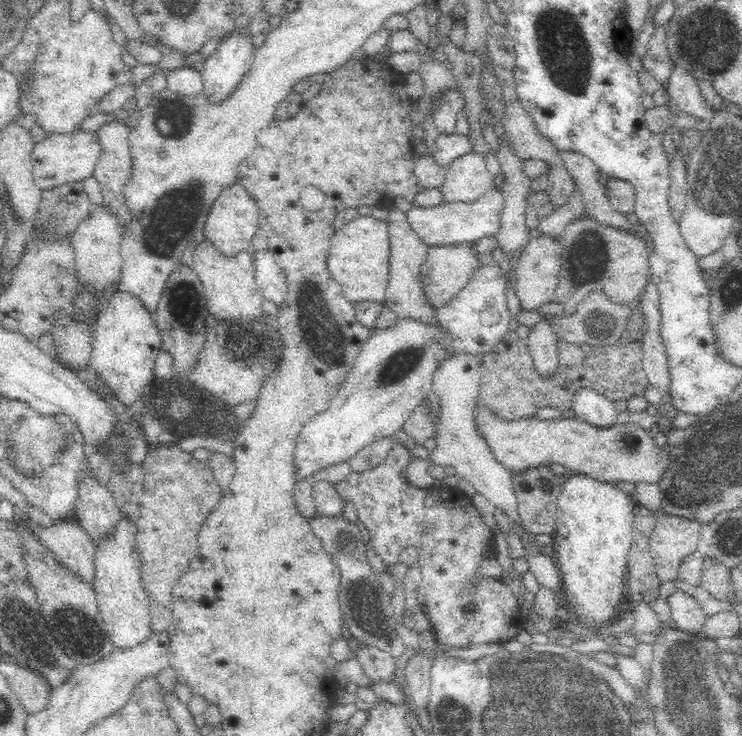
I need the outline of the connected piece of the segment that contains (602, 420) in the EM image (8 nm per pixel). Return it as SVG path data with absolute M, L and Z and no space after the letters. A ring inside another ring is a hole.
M580 389L573 400L575 417L592 424L595 428L606 429L617 425L618 412L614 402L590 389Z

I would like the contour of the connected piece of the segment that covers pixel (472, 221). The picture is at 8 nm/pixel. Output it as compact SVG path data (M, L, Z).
M499 184L488 189L474 202L440 203L433 207L414 207L407 212L412 228L424 237L429 246L471 243L478 238L495 237L501 227L501 214L505 207L503 189Z

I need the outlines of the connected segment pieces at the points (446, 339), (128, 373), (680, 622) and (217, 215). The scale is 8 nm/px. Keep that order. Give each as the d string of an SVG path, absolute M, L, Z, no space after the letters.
M490 253L476 257L476 266L471 271L468 282L443 306L434 307L433 314L426 320L412 317L398 317L388 328L375 328L368 341L362 346L352 372L340 386L338 394L329 402L327 410L304 424L298 432L292 448L292 465L297 480L311 480L322 475L323 470L340 462L347 462L360 448L372 442L398 433L416 408L428 394L432 393L434 373L446 361L456 356L479 358L497 346L509 332L512 320L506 292L509 290L506 274Z
M117 289L112 297L108 297L103 310L91 325L93 344L90 368L105 378L123 404L136 403L140 390L153 380L154 362L162 346L154 313L138 295Z
M674 588L666 596L665 601L670 607L670 618L676 628L694 634L700 632L700 626L702 626L707 615L698 604L696 596L690 594L690 592Z
M234 183L220 192L216 202L210 206L206 222L202 226L200 240L208 241L218 253L228 258L248 250L252 237L258 229L258 207L254 199Z

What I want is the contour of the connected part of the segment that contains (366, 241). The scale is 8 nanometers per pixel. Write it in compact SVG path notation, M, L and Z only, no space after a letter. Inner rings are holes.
M359 214L358 218L347 219L344 226L332 234L327 268L352 304L364 300L382 304L385 300L390 282L387 226L386 220Z

